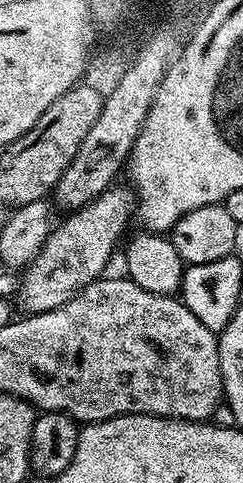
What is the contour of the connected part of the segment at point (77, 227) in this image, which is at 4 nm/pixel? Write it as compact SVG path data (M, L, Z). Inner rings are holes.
M112 185L107 190L101 192L92 203L85 204L84 207L78 207L77 210L70 212L67 219L60 218L56 222L55 228L49 233L45 245L37 253L35 260L28 263L22 272L19 281L19 290L17 292L17 303L24 307L24 312L36 315L42 311L52 311L65 301L69 301L74 295L86 289L89 284L104 274L107 262L111 259L111 254L115 251L115 246L124 238L123 230L127 227L127 221L132 219L133 212L137 207L137 200L130 186Z

